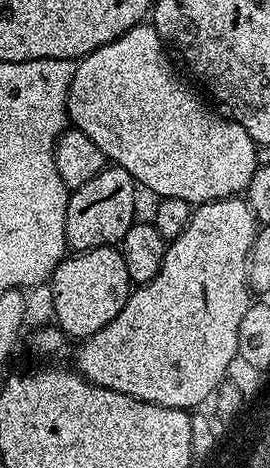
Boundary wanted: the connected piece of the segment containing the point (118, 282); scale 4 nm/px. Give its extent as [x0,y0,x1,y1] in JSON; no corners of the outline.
[50,246,133,341]

